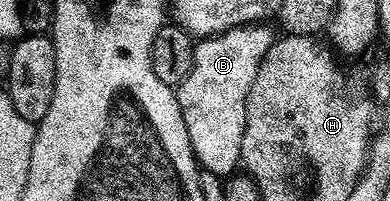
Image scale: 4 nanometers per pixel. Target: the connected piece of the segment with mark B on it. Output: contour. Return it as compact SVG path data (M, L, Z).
M263 21L246 23L243 27L234 27L219 35L196 42L193 69L189 77L185 77L185 81L177 88L181 117L185 117L185 129L189 133L189 141L195 158L202 170L211 171L214 175L230 176L240 166L239 154L241 153L241 137L245 133L245 109L249 89L257 77L257 69L265 53L269 53L269 49L277 38L276 32L271 32L267 26L268 24Z

